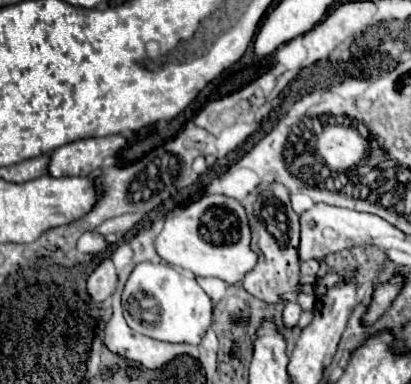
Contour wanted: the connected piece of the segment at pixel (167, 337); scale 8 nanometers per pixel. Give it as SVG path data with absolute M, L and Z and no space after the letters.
M164 263L136 265L122 291L122 305L126 323L134 331L166 343L198 345L212 323L212 301L196 283L194 275Z

